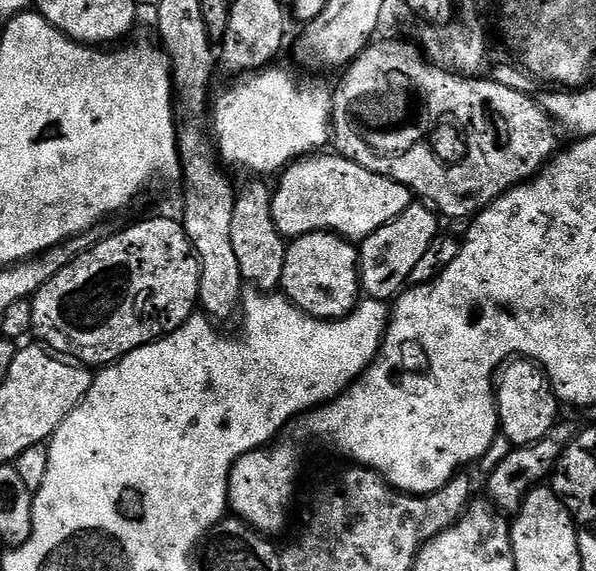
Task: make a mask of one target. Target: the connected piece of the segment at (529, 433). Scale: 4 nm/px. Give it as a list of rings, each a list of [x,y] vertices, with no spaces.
[[[511,360],[500,369],[495,380],[495,409],[499,412],[499,429],[512,447],[532,446],[551,433],[560,421],[561,403],[555,396],[542,366],[530,360]]]

